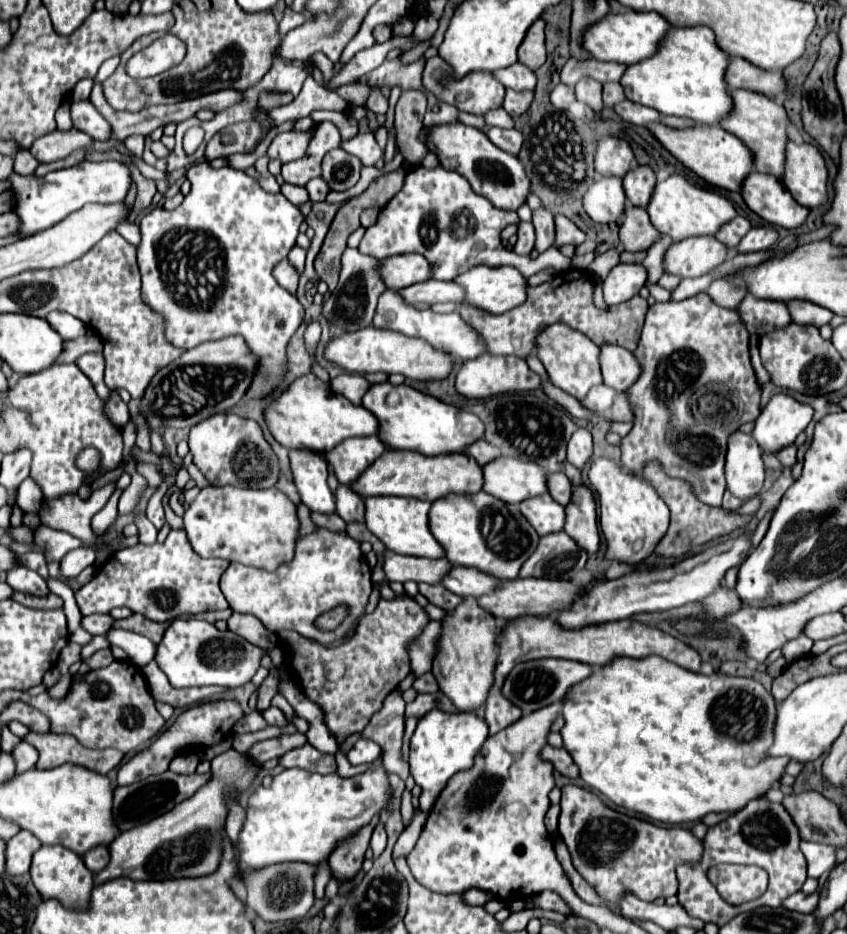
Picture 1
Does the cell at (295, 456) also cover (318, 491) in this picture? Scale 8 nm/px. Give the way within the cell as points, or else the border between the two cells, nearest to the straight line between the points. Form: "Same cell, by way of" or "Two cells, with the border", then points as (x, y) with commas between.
Same cell, by way of (307, 476), (320, 487)

